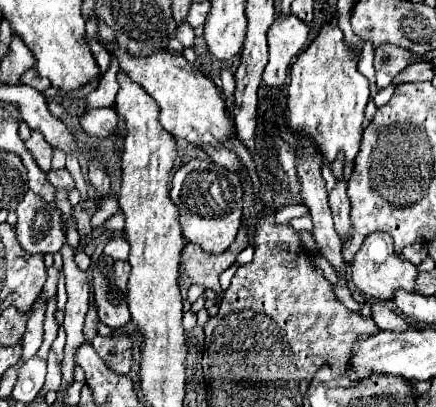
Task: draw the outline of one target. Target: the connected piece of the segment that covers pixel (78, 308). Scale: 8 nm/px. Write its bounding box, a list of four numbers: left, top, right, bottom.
[61,242,91,390]

